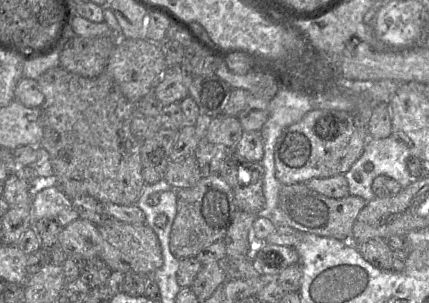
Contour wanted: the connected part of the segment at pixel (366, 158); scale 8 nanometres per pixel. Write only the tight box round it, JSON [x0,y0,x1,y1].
[344,135,413,201]

